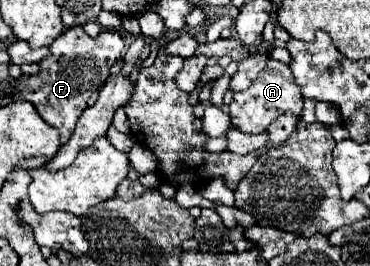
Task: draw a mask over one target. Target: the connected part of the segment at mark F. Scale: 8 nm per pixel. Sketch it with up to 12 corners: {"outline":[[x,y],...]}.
{"outline":[[70,27],[18,79],[64,145],[124,55],[116,29]]}

